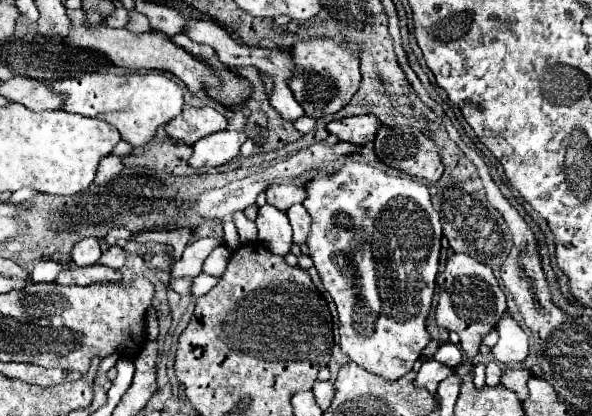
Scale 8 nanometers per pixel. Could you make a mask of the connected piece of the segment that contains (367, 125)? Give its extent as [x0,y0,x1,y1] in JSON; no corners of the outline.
[326,114,380,146]

